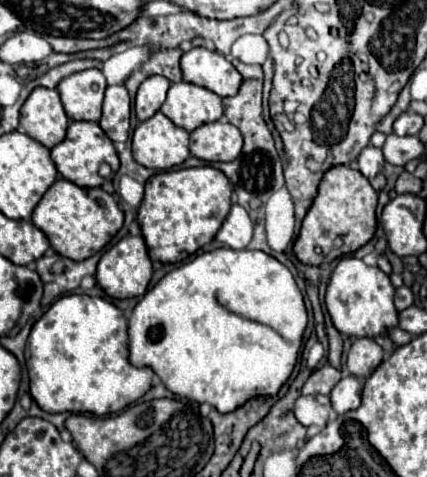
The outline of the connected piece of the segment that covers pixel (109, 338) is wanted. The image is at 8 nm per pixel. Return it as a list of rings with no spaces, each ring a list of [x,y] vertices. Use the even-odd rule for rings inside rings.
[[[64,295],[32,327],[25,357],[30,379],[30,393],[40,409],[48,413],[94,413],[101,417],[117,414],[138,401],[152,385],[150,367],[134,367],[128,361],[128,323],[120,309],[102,297]]]

